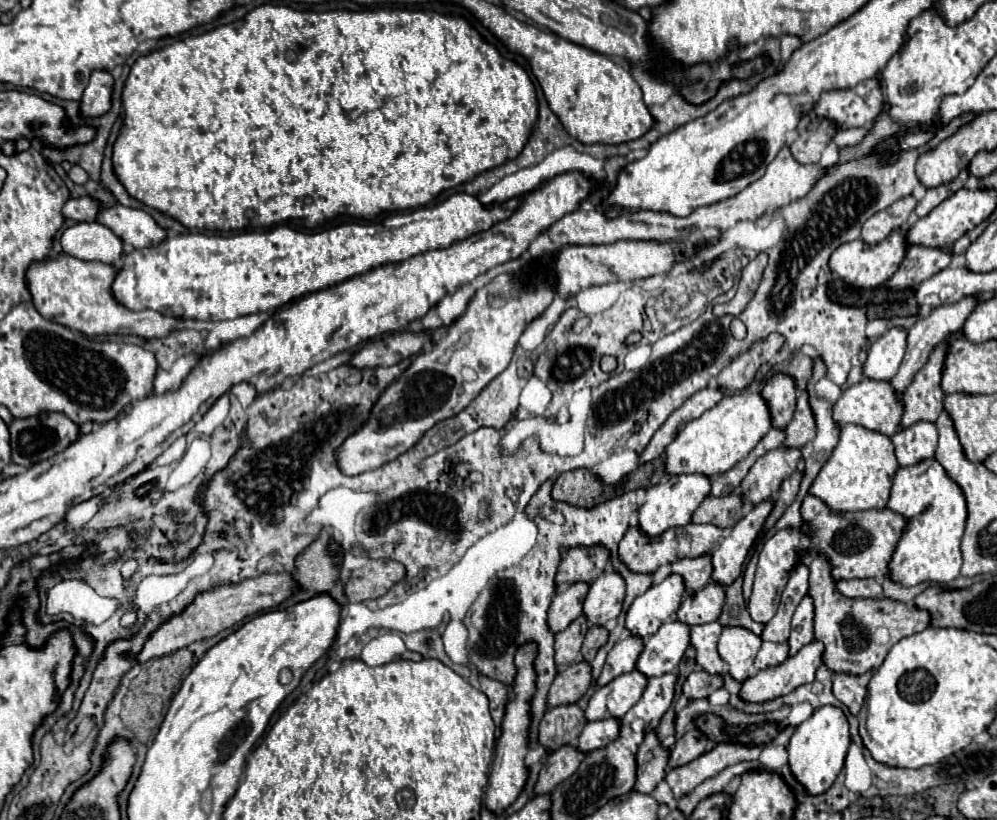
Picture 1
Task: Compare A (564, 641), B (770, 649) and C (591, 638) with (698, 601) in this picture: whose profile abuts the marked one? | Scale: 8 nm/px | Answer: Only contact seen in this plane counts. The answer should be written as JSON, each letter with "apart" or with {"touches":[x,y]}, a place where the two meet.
{"A":"apart","B":"apart","C":"apart"}

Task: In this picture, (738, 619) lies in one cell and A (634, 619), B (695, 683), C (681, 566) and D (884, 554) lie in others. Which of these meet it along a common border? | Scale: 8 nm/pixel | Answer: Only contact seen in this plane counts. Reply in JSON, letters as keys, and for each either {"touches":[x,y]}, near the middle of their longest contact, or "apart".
{"A":"apart","B":"apart","C":"apart","D":{"touches":[752,618]}}

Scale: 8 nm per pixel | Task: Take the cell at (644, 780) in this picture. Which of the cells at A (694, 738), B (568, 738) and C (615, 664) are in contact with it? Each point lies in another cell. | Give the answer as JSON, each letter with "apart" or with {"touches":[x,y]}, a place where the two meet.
{"A":{"touches":[668,760]},"B":"apart","C":"apart"}

